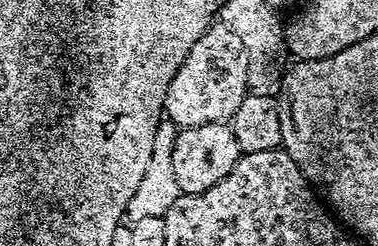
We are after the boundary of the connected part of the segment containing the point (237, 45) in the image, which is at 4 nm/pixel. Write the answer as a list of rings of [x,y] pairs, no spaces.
[[[227,25],[209,27],[168,91],[167,118],[172,118],[180,129],[228,123],[250,94],[248,78],[252,75],[252,61],[254,55],[247,51],[241,38]]]

